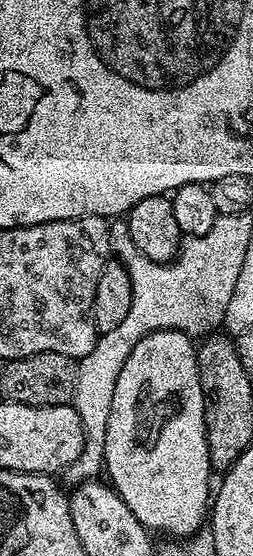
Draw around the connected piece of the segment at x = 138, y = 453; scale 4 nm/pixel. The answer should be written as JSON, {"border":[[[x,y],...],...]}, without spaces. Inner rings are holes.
{"border":[[[177,329],[154,331],[150,335],[138,339],[138,343],[134,343],[134,351],[130,351],[130,359],[126,359],[126,363],[122,363],[122,371],[118,371],[118,383],[114,383],[114,403],[110,407],[110,423],[106,427],[104,469],[106,477],[108,473],[107,480],[116,490],[118,496],[126,503],[126,507],[130,507],[130,511],[134,515],[134,519],[138,519],[138,523],[142,523],[145,529],[153,534],[165,533],[163,536],[168,539],[187,539],[202,528],[210,513],[210,494],[214,489],[214,477],[212,481],[214,470],[210,463],[210,451],[206,439],[204,392],[200,382],[196,350],[197,346],[194,344],[193,338]]]}

